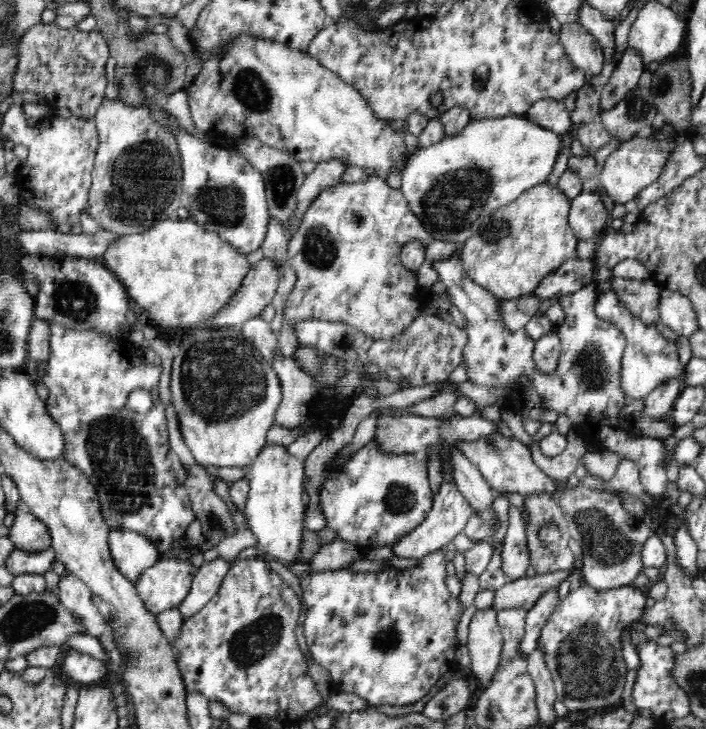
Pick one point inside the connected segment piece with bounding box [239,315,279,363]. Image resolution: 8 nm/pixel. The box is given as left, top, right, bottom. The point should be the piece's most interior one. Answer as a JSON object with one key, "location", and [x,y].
{"location":[257,330]}

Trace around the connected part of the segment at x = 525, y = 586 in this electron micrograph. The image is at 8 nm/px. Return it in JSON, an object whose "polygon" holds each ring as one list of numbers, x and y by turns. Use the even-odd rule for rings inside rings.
{"polygon":[[556,571,507,581,496,589,492,608,498,612,504,608,524,608,528,612,542,594,549,592,550,588,559,587,569,575,570,571]]}

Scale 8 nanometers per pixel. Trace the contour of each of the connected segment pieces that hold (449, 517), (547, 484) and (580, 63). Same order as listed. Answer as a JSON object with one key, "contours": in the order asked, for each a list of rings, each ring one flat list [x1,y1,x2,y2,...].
{"contours":[[[442,481,437,486,437,494,433,498,433,506,426,518,415,528,406,538,400,540,396,546,390,546,392,552,398,558,417,558,431,555,436,550,441,550,442,546,447,546,456,534,465,529,466,523,473,510,468,504,466,497,459,491,459,487,454,481]],[[495,431,489,433,487,437,473,441,456,441,455,445,456,448,463,449,468,460,477,466,489,487,496,492,518,492,525,496,544,491,552,500,558,501,568,488,568,481,562,480,562,484,559,484,557,480,552,480,545,472,542,472,542,469,533,461,529,446,520,442,515,436,513,439,508,439,502,433]],[[574,22,574,24,562,24,559,38,567,57,572,63,578,68,585,70,587,76,600,74,602,66,605,63,603,50,594,36,585,30,584,26,578,22]]]}

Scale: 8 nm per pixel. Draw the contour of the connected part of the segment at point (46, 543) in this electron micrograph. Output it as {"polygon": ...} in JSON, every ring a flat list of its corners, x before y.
{"polygon":[[17,510,8,537,18,550,42,552,51,547,51,533,39,517,27,510]]}

